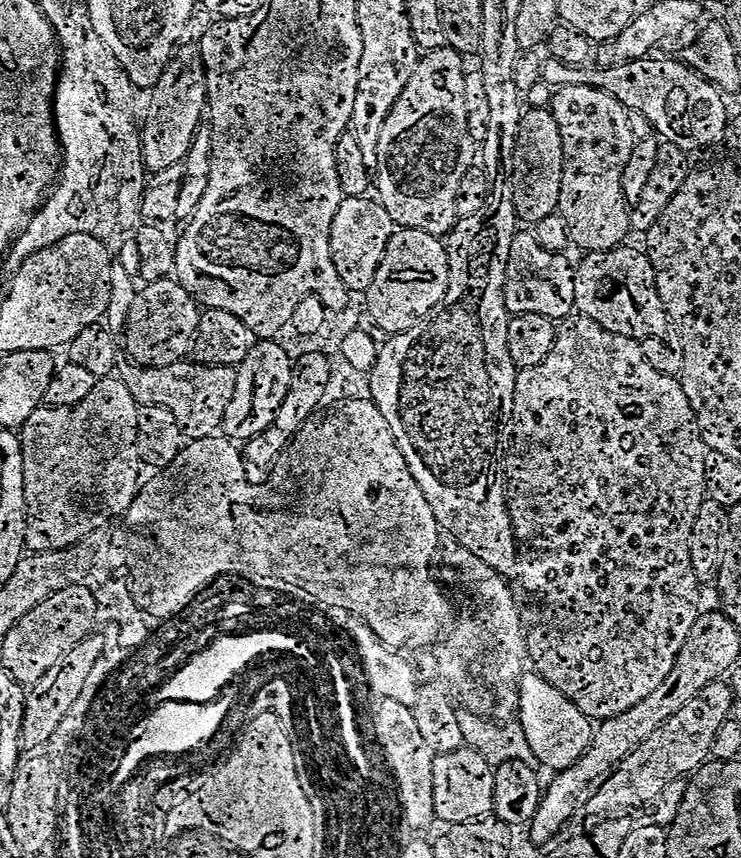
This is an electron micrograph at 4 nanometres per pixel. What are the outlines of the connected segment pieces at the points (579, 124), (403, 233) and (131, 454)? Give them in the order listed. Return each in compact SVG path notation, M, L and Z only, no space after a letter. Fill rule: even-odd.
M560 78L556 85L553 86L552 89L548 92L548 101L546 101L546 107L548 112L554 118L554 126L556 127L556 133L560 135L560 193L558 194L558 213L562 216L564 225L567 225L567 233L573 245L581 244L581 249L587 250L589 248L597 248L599 244L611 244L613 241L617 239L616 236L620 232L620 227L623 229L626 224L626 208L625 205L620 202L620 191L618 190L618 174L622 174L622 162L626 162L626 154L630 154L630 150L632 149L634 143L634 137L632 137L632 120L633 117L630 115L630 109L626 107L624 103L617 96L615 96L609 88L605 88L603 83L596 82L596 84L591 84L588 80L562 80L566 78Z
M393 227L392 233L386 238L386 242L382 246L382 254L378 258L378 266L374 266L374 274L370 274L370 282L366 282L366 286L362 289L362 296L364 296L364 312L368 315L368 320L376 328L381 328L381 333L391 334L393 332L400 332L404 328L411 328L417 323L416 319L420 315L423 317L437 303L434 299L434 292L438 295L442 294L444 289L444 246L439 239L432 237L425 231L404 229Z
M97 378L90 386L90 390L86 390L86 394L82 394L82 398L78 398L74 402L66 402L65 404L33 403L32 409L27 412L23 420L19 421L18 431L20 433L22 458L24 459L24 518L22 521L22 544L29 553L58 550L62 546L66 546L70 542L82 538L82 534L94 530L94 526L98 526L102 521L109 519L109 517L113 515L111 512L118 511L120 507L123 509L126 501L133 495L134 489L137 487L136 409L138 405L136 401L132 399L130 390L124 385L123 379L104 379L108 378Z

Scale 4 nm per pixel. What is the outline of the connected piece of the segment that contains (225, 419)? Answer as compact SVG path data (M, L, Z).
M270 342L256 343L260 344L254 345L253 348L251 345L236 361L234 390L230 394L226 406L222 406L220 415L219 431L225 437L233 436L240 442L247 441L273 423L273 416L278 412L281 400L286 395L289 376L282 376L282 374L290 374L289 361L284 361L283 351L279 347L270 352Z

